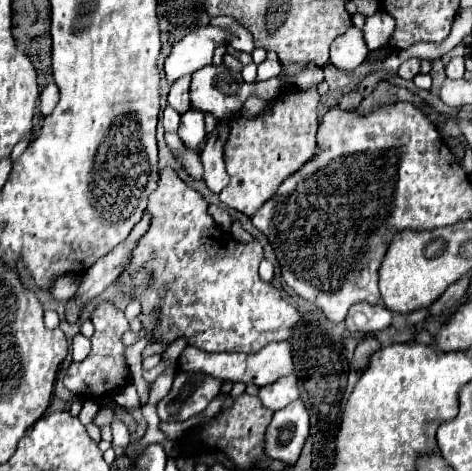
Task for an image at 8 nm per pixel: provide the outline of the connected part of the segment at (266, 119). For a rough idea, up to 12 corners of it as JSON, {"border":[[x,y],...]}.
{"border":[[317,88],[231,118],[219,200],[253,216],[317,150]]}

